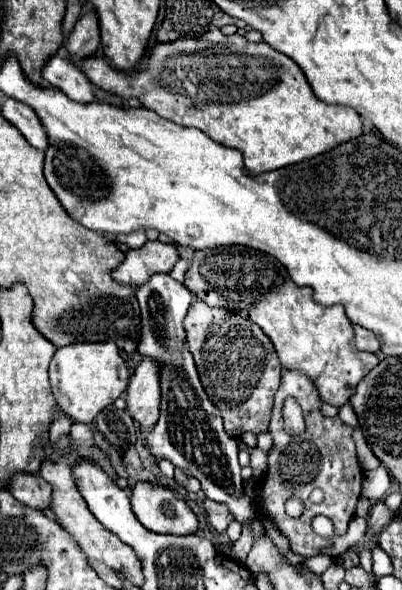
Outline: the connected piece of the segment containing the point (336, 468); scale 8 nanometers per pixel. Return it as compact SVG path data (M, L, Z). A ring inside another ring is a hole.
M283 371L281 377L281 387L275 395L275 407L273 407L273 417L269 425L269 433L273 435L273 447L269 451L269 467L263 477L263 483L257 491L257 503L259 507L275 521L279 531L289 539L291 551L303 557L313 557L319 555L323 547L329 547L331 541L323 539L313 533L311 521L315 515L325 515L333 521L335 535L345 535L347 525L351 517L355 515L355 505L361 495L361 481L363 481L363 471L355 455L355 441L351 437L353 427L345 425L339 417L323 417L321 413L321 397L313 381L309 381L303 373L299 371ZM285 397L295 397L303 409L305 417L305 433L303 435L289 435L283 427L283 415L281 415L281 405ZM311 489L323 489L325 499L321 503L311 503L309 495ZM297 495L305 503L305 513L299 519L293 519L285 513L285 501Z

